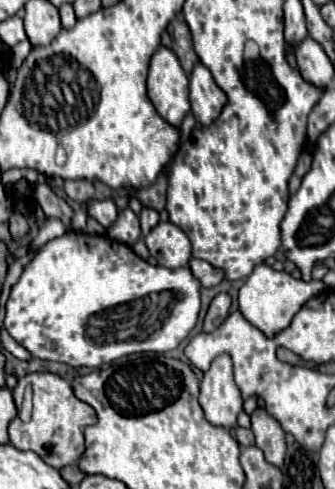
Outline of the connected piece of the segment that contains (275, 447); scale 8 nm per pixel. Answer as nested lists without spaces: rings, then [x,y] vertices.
[[[257,407],[251,413],[251,431],[255,435],[255,445],[263,449],[267,461],[281,467],[287,449],[281,423],[277,423],[277,419],[273,419],[273,415],[265,411],[265,407]]]

